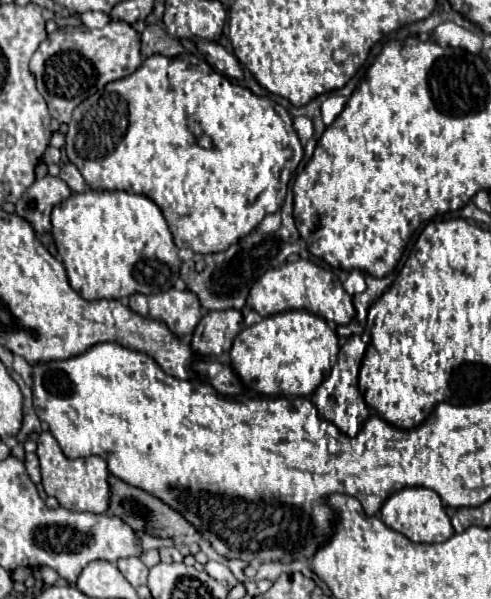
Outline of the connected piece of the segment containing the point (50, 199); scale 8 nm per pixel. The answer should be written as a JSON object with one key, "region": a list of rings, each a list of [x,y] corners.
{"region":[[[44,176],[36,180],[26,194],[16,202],[16,214],[28,220],[36,234],[44,234],[52,228],[50,212],[56,204],[70,196],[70,188],[66,182],[54,176]]]}

